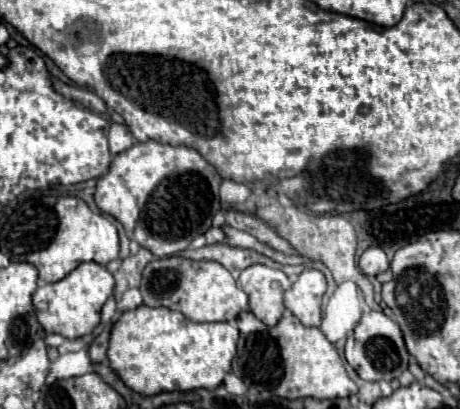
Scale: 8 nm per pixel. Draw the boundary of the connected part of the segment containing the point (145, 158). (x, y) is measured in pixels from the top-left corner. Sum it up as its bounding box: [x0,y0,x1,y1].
[95,140,223,258]

